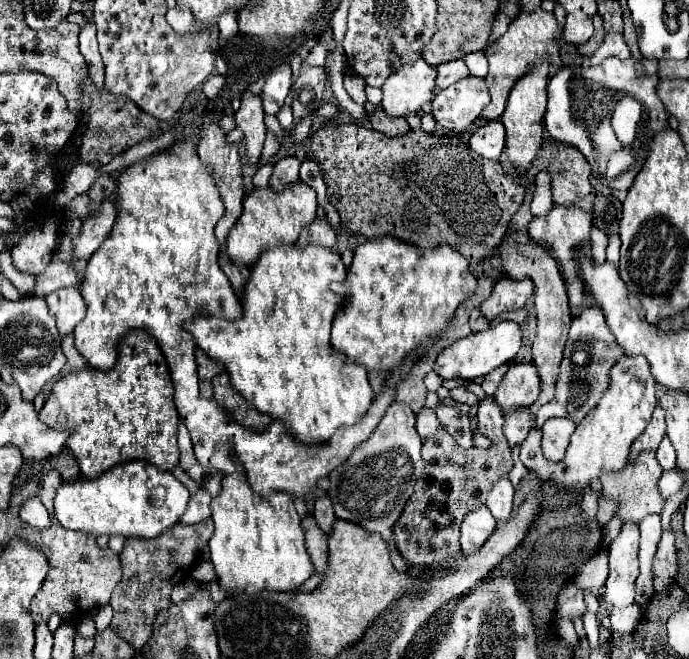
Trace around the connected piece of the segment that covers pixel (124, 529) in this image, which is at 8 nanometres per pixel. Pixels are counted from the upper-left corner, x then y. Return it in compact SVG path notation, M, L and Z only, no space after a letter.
M129 460L121 462L101 476L87 480L77 478L73 482L63 482L55 494L55 518L61 526L69 530L83 530L95 536L101 534L123 534L123 536L139 536L139 538L155 538L165 528L179 522L189 502L189 490L167 470L159 470L145 460Z

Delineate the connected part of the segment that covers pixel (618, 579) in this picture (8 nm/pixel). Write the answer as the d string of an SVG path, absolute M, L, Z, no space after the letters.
M625 522L619 536L609 544L609 578L605 582L605 594L601 604L611 610L611 606L627 606L635 602L635 580L639 576L639 526Z

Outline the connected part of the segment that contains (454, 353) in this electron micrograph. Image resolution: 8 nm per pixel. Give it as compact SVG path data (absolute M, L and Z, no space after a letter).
M499 322L497 326L489 326L483 332L475 332L467 338L455 340L451 346L439 352L435 360L435 372L443 378L461 378L461 380L475 380L479 376L489 374L493 368L507 364L515 358L521 348L521 328L515 322Z

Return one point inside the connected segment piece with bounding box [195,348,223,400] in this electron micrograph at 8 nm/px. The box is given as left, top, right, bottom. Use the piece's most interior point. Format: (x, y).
(208, 368)

